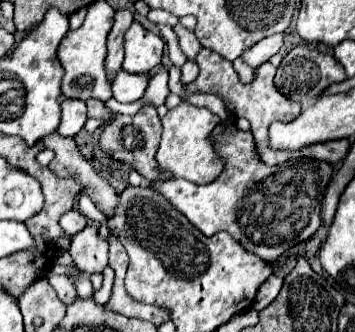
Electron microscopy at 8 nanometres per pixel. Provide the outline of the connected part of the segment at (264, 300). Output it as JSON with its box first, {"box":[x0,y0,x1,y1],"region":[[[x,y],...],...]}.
{"box":[252,275,282,311],"region":[[[272,275],[272,277],[267,279],[264,285],[260,287],[260,291],[258,291],[258,295],[256,295],[252,307],[257,311],[262,311],[277,297],[280,292],[280,287],[282,287],[282,277]]]}

